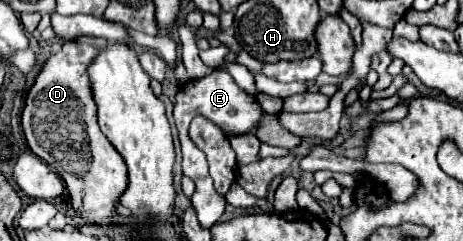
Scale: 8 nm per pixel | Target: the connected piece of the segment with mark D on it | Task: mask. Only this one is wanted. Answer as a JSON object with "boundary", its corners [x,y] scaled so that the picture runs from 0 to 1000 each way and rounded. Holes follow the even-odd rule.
{"boundary":[[[203,154],[143,170],[121,228],[108,228],[91,261],[56,386],[48,461],[48,535],[60,610],[138,743],[160,876],[177,909],[207,925],[233,925],[242,909],[255,801],[272,784],[272,685],[212,535],[207,427],[190,320],[190,270],[225,195],[229,162]],[[125,535],[160,535],[160,552],[134,552]]]}

